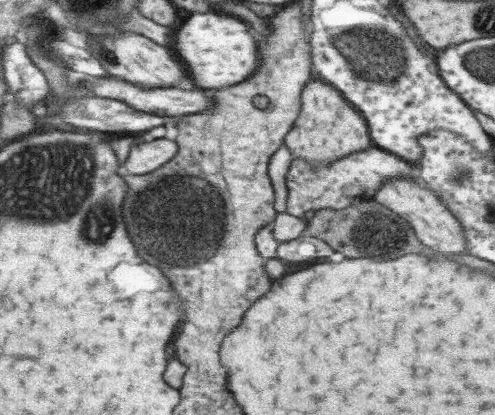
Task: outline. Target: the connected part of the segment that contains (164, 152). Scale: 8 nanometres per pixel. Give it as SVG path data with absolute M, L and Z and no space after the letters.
M165 138L150 141L149 144L132 144L130 153L123 164L131 175L144 175L150 170L161 168L179 153L176 140Z

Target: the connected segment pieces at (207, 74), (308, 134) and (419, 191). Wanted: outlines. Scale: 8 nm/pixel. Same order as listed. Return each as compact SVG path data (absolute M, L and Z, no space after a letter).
M195 14L195 16L191 16L185 24L183 24L183 28L177 32L177 48L179 48L179 52L185 56L185 60L189 62L189 70L191 70L191 74L193 74L193 80L197 82L197 84L190 84L192 89L199 89L199 88L193 88L193 86L203 86L203 88L223 88L223 86L233 86L233 84L237 84L237 82L243 82L243 80L247 80L247 78L251 78L251 74L255 74L259 68L261 68L261 64L263 64L263 60L261 60L261 54L259 54L259 42L257 42L257 38L251 34L251 30L249 30L249 26L245 24L245 22L241 22L241 20L237 20L237 18L231 18L231 16L219 16L219 14Z
M314 74L304 88L302 100L300 116L285 137L285 145L289 146L295 158L307 160L309 164L331 164L347 154L369 148L371 137L367 138L368 123L347 106L345 96L335 86Z
M395 176L395 178L389 178L387 182L383 182L371 200L403 218L423 246L449 254L449 256L467 254L466 240L459 220L447 209L444 202L424 184L415 182L413 178Z

